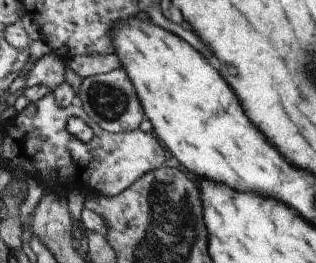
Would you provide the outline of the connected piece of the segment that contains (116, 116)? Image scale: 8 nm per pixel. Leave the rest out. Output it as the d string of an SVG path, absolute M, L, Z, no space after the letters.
M122 67L84 78L78 89L78 95L86 115L107 132L130 133L140 127L145 114L144 109L130 78Z

